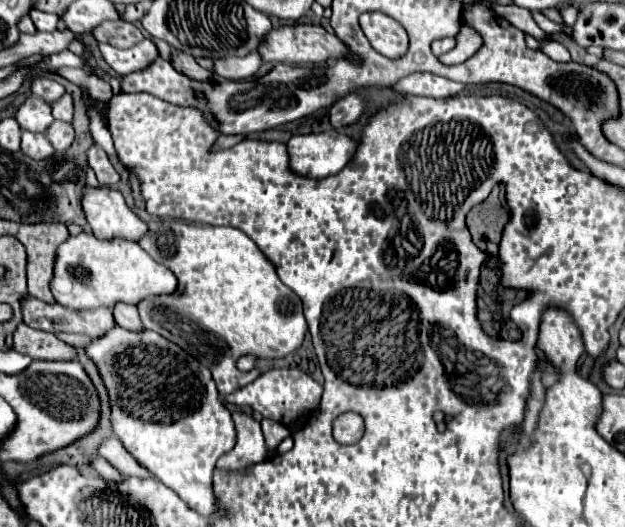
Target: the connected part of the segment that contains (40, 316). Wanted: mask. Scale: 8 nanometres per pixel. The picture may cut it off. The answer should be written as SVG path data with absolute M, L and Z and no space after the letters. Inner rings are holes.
M26 297L22 303L24 311L24 323L28 327L46 331L46 333L80 333L88 335L90 339L100 339L110 329L116 327L116 321L112 317L112 311L66 311L66 307L60 307L58 303L46 305L40 299Z

